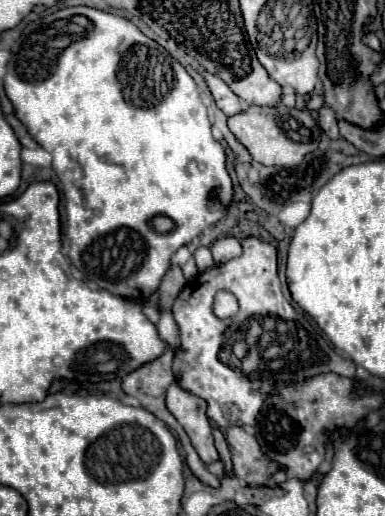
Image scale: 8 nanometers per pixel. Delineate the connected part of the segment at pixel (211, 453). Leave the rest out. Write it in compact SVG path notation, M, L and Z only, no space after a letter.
M173 383L167 391L167 409L173 413L173 417L183 425L187 431L195 451L203 459L203 463L213 463L219 459L217 449L213 445L211 425L205 415L207 401L181 389L177 383Z

